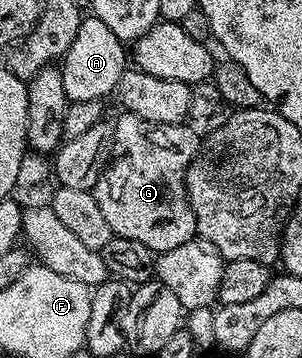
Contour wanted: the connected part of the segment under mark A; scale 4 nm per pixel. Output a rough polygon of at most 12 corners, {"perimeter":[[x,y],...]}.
{"perimeter":[[83,18],[62,56],[71,103],[105,100],[128,70],[128,47]]}

